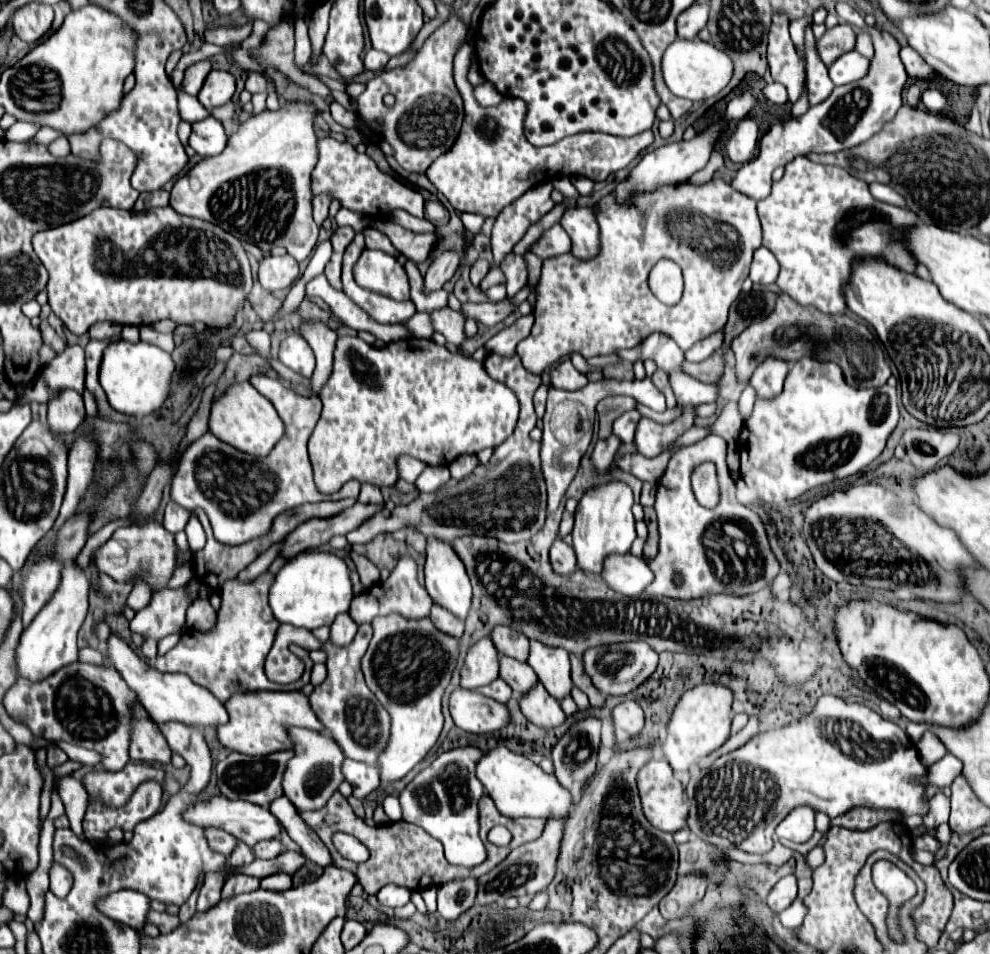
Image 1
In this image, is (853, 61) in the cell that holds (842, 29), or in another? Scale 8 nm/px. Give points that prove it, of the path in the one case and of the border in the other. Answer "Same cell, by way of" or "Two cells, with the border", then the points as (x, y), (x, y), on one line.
Two cells, with the border (828, 67), (833, 62), (835, 62), (835, 60), (837, 60), (839, 56), (845, 55), (847, 52), (851, 52), (851, 50), (855, 49)

